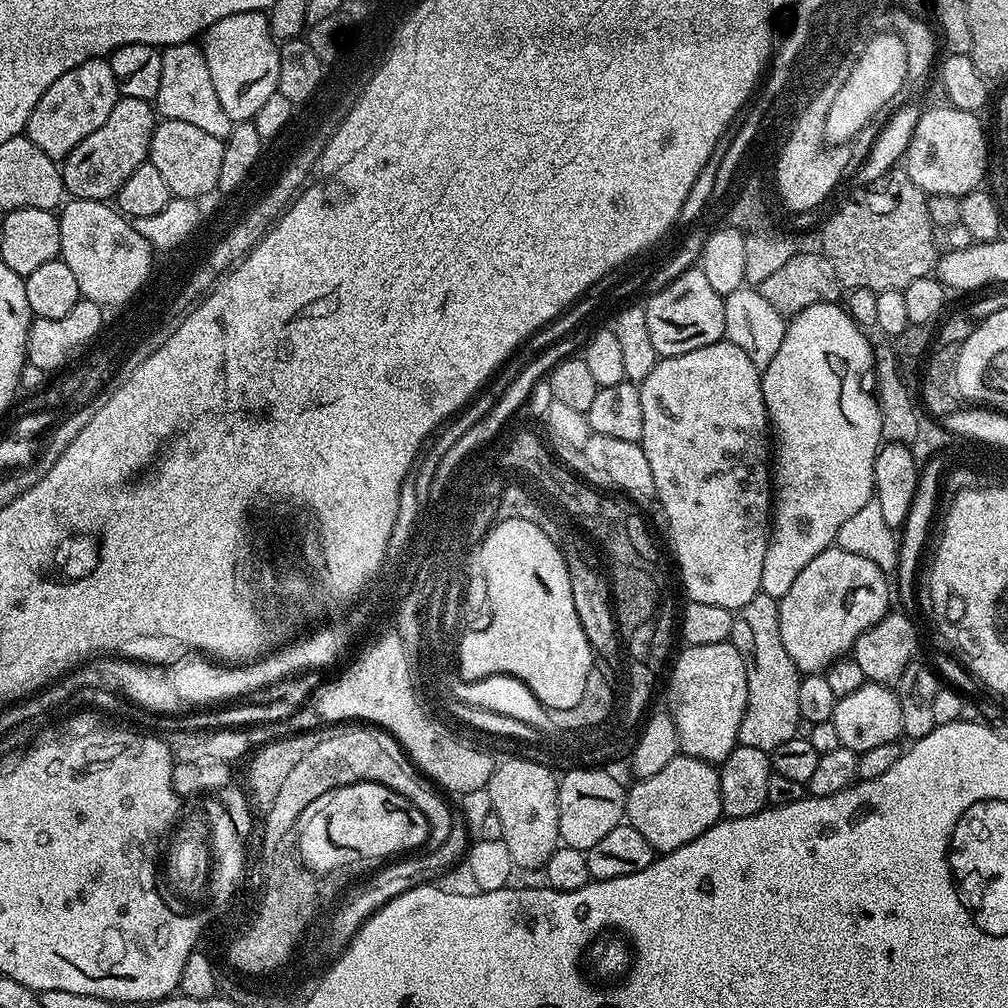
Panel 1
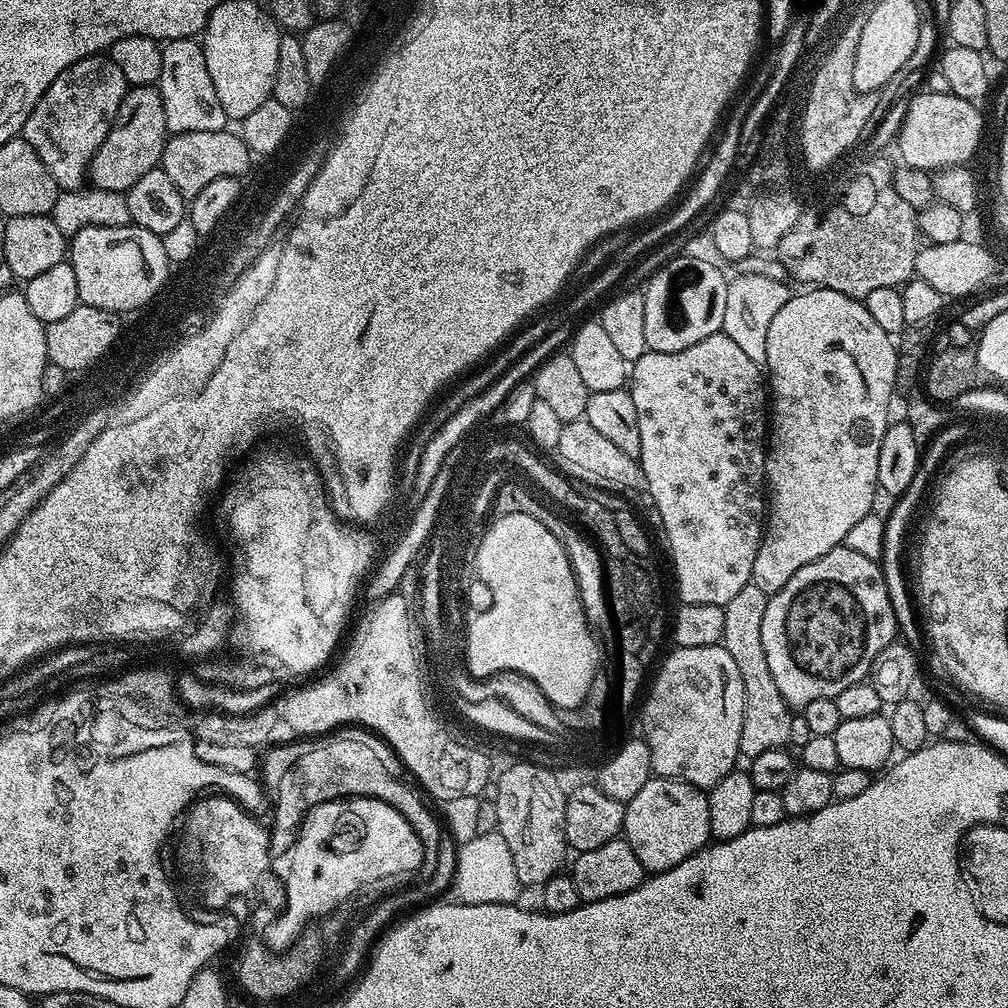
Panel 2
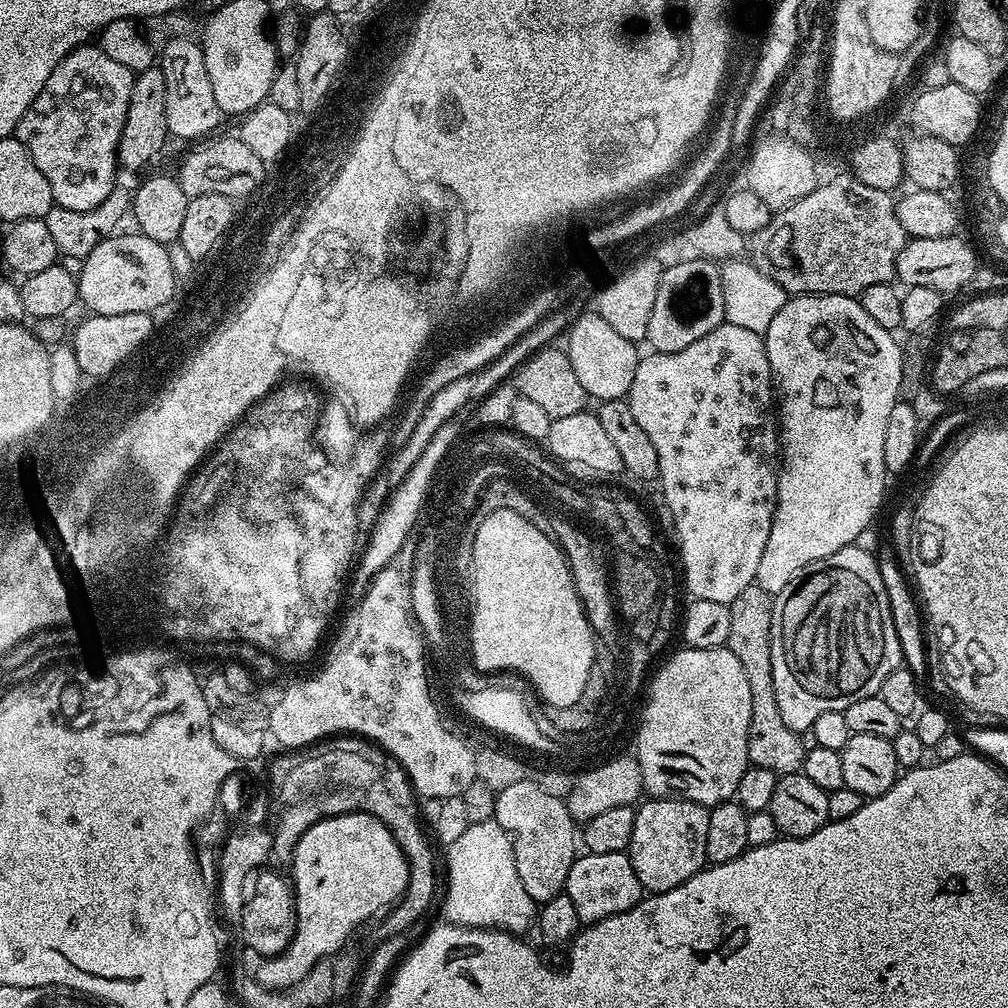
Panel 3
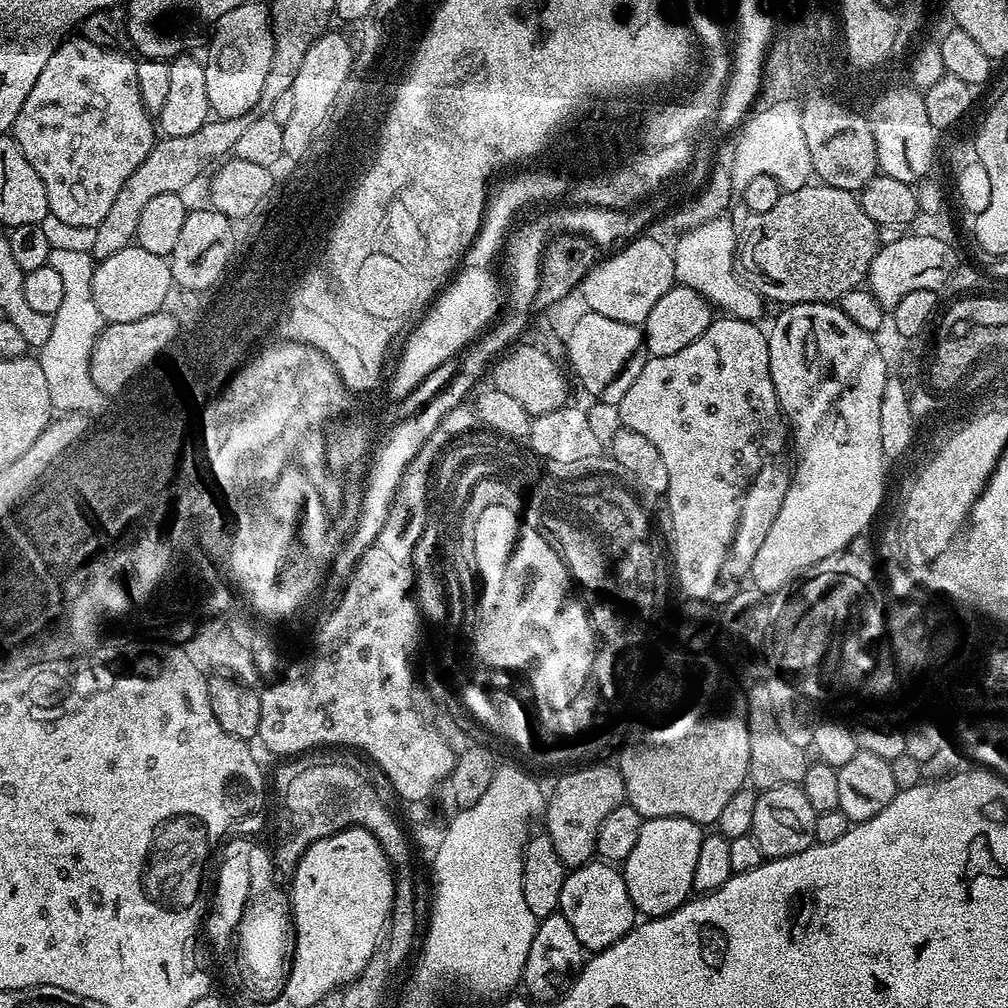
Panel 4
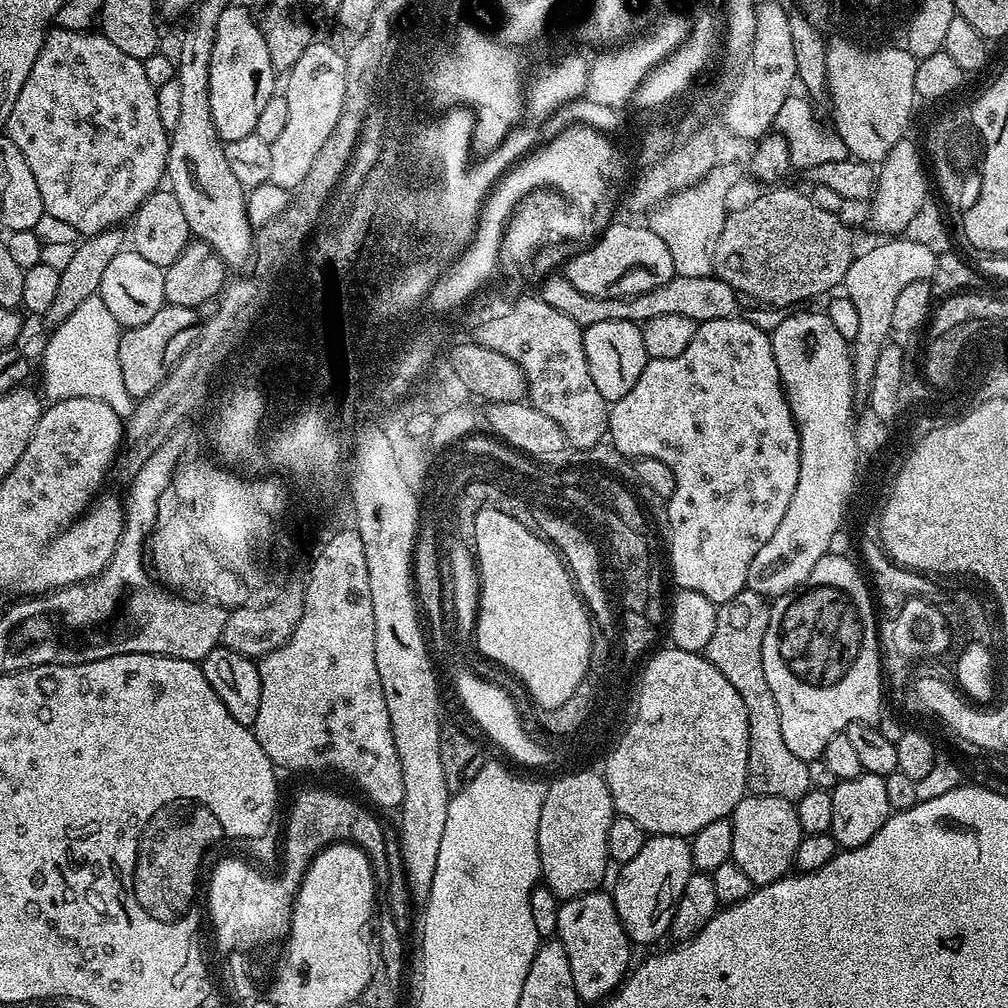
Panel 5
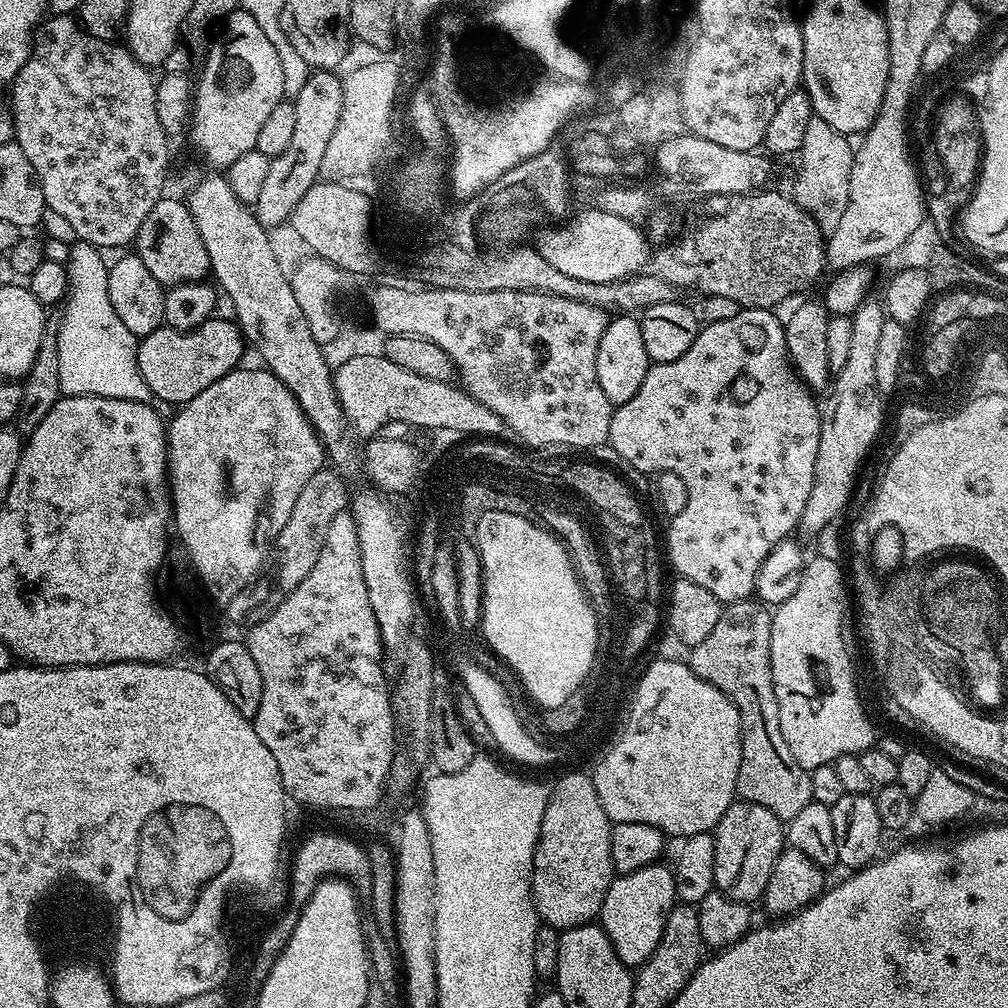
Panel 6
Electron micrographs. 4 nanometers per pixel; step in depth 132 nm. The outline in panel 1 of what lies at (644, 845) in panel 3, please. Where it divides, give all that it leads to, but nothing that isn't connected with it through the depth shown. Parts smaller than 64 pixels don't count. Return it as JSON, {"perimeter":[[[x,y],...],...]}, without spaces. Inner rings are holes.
{"perimeter":[[[677,754],[677,756],[670,762],[666,762],[666,766],[662,766],[662,770],[658,770],[658,774],[654,774],[645,780],[636,780],[633,783],[633,788],[629,787],[626,792],[626,820],[627,823],[634,826],[634,830],[638,830],[638,834],[642,834],[642,838],[646,838],[646,842],[650,842],[653,853],[663,854],[666,852],[673,852],[682,846],[686,846],[690,842],[694,842],[694,838],[698,838],[706,830],[710,830],[715,826],[717,820],[721,819],[722,813],[720,810],[720,774],[715,764],[708,764],[704,760],[699,760],[693,756],[685,756]]]}

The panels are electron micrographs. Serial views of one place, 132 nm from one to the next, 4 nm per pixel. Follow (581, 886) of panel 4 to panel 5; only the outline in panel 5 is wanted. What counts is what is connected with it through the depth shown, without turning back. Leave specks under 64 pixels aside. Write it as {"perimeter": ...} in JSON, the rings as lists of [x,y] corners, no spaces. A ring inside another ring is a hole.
{"perimeter":[[[607,891],[587,892],[563,901],[558,910],[556,936],[566,950],[566,958],[570,958],[570,975],[574,978],[574,990],[585,1005],[595,1005],[605,1000],[624,983],[633,963],[634,945],[628,939],[618,918],[618,910]]]}

